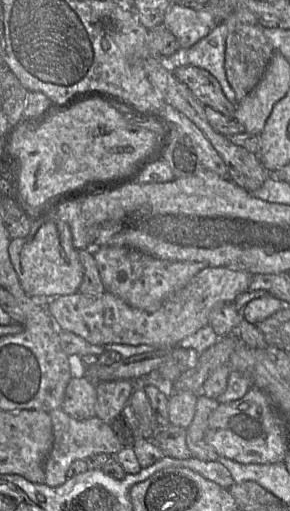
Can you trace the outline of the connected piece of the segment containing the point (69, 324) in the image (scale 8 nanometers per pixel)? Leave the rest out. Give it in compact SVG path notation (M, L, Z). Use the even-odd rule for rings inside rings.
M204 266L185 286L177 290L154 312L133 308L106 291L101 296L75 292L48 301L47 310L62 331L71 331L95 345L147 344L158 349L179 345L187 336L209 324L210 314L224 304L232 303L249 289L253 274L229 267Z

